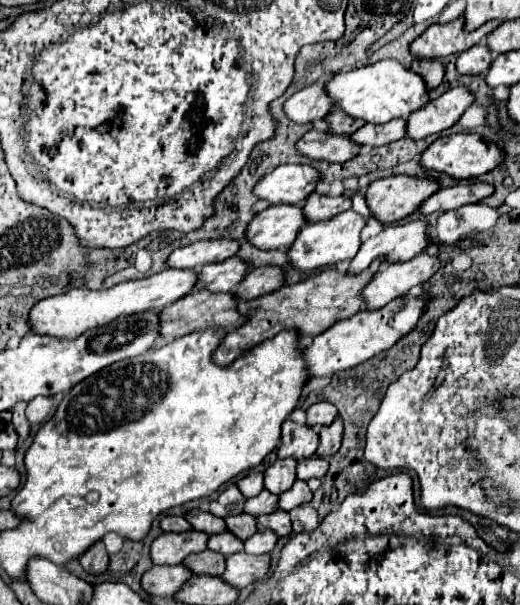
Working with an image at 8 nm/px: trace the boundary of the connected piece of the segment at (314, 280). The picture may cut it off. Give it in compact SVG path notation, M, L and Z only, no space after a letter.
M384 256L374 260L370 264L370 268L366 268L360 274L342 274L336 268L328 268L328 270L314 274L314 276L310 276L298 284L282 286L280 290L270 292L266 296L260 296L256 300L240 302L238 304L240 312L248 314L250 320L224 336L220 350L214 352L214 362L220 366L228 366L236 358L240 358L242 352L254 348L256 344L262 344L264 340L274 338L284 328L296 328L302 336L314 338L320 332L328 330L332 326L332 322L354 316L356 312L360 312L364 308L364 298L360 298L360 290L364 290L364 286L368 284L368 278L372 278L372 274L376 274L376 270L380 268L380 264L384 260L386 260Z

